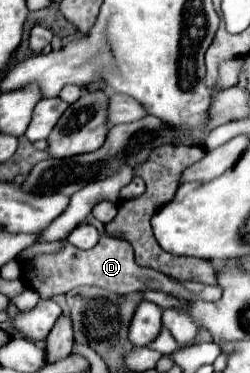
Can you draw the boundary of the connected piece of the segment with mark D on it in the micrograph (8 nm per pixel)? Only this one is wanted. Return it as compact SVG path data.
M105 233L101 235L99 243L89 251L81 251L81 249L73 247L71 243L65 243L63 251L53 253L53 255L39 255L33 261L25 263L23 267L25 267L23 281L27 283L27 287L35 289L41 295L41 299L51 299L59 293L67 293L79 285L95 285L95 287L113 291L117 295L153 289L153 291L163 291L163 293L179 297L179 299L217 301L221 297L219 285L203 285L203 283L195 283L195 281L181 283L181 281L175 281L175 279L155 271L155 269L137 265L133 259L133 247L127 241L109 237Z

